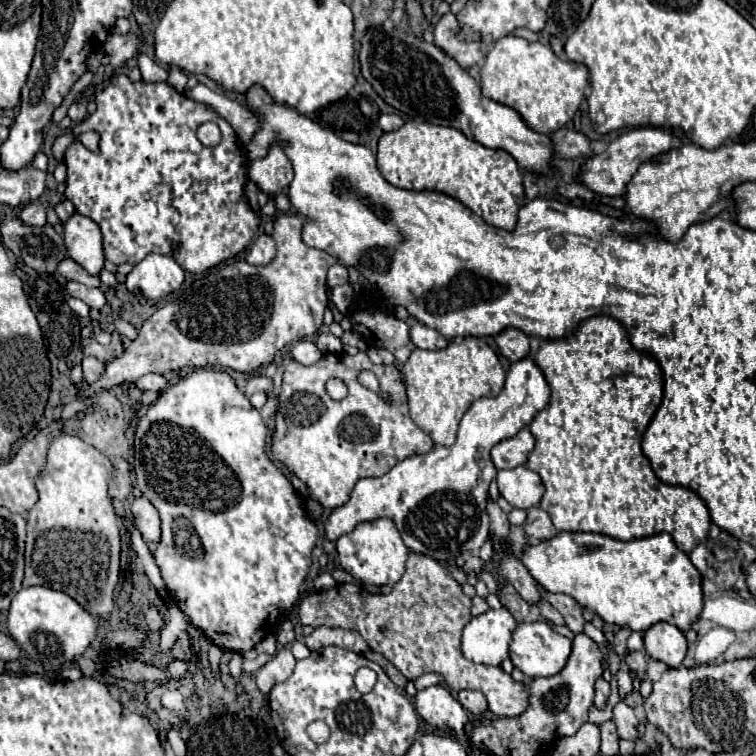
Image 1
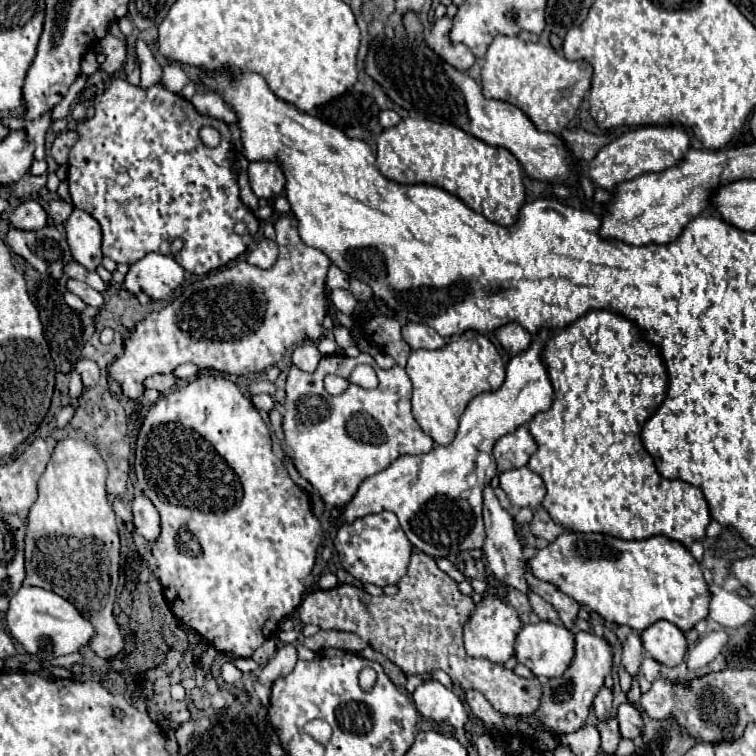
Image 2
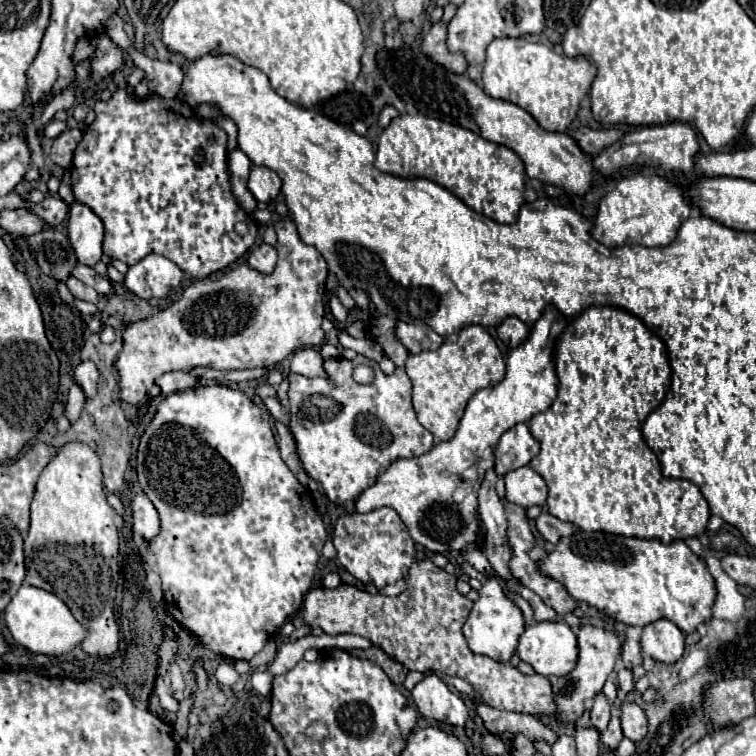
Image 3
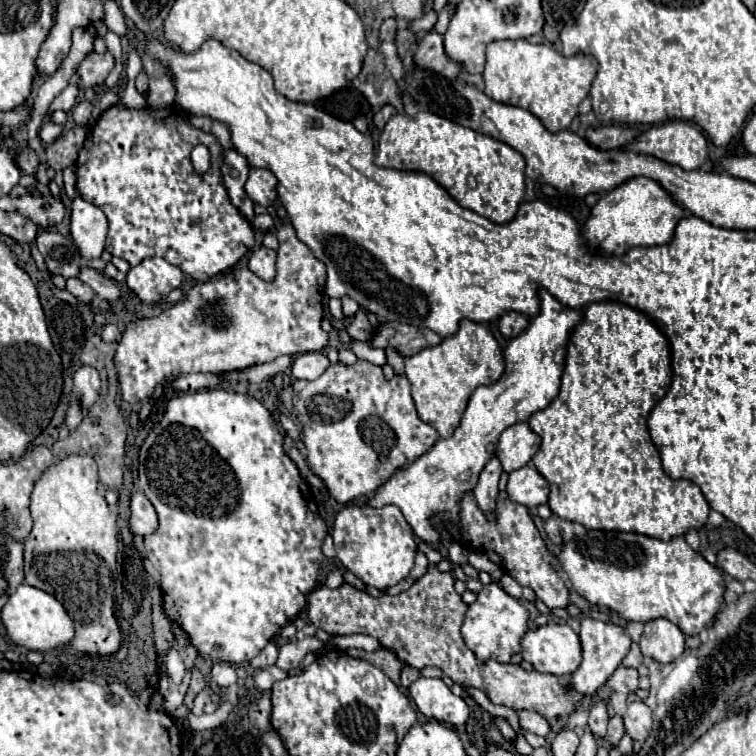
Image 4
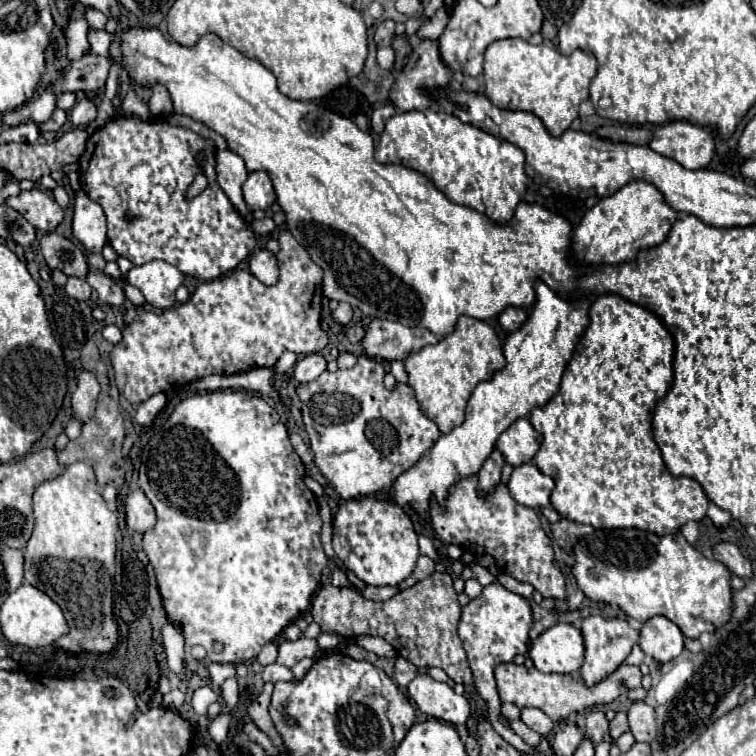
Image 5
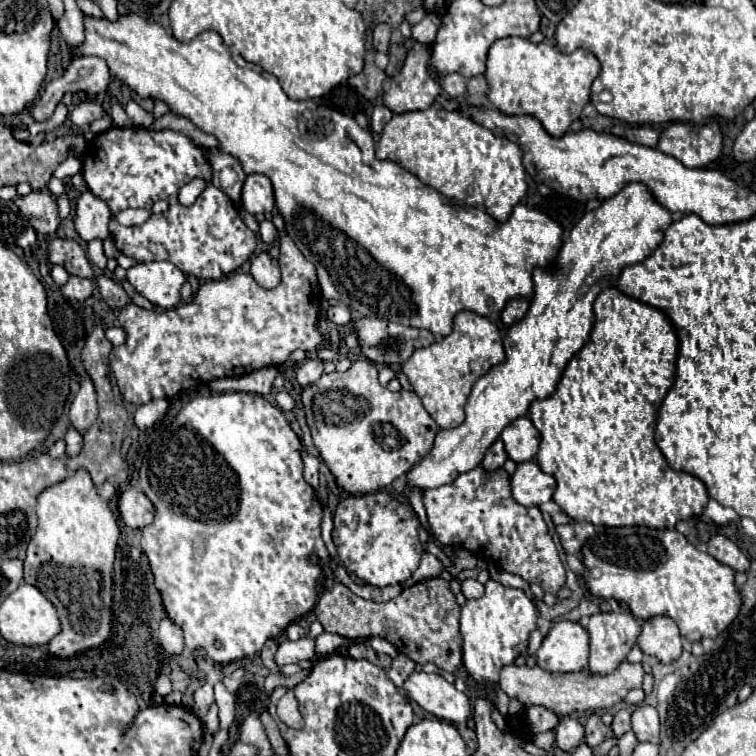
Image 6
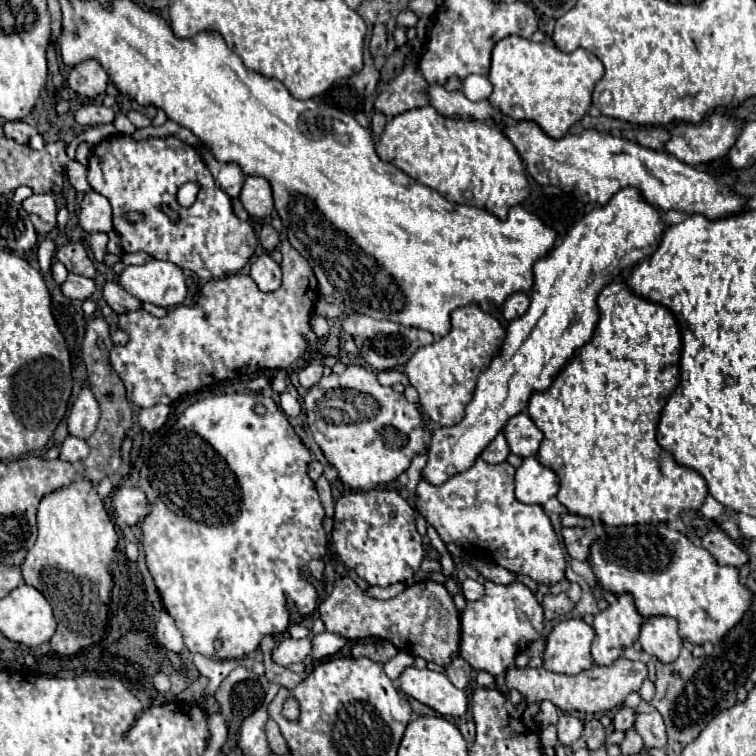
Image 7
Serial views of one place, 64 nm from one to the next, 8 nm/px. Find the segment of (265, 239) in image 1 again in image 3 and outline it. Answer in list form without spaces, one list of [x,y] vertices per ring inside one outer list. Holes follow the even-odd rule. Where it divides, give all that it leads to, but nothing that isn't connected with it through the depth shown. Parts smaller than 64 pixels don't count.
[[[260,244],[254,252],[250,252],[250,258],[248,258],[248,264],[262,272],[262,274],[272,274],[274,266],[276,266],[276,248],[274,246],[268,246],[268,244]]]

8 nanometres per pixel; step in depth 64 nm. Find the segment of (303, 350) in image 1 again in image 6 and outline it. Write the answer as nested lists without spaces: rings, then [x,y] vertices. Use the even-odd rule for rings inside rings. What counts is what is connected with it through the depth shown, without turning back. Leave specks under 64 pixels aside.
[[[306,358],[302,364],[296,368],[296,380],[300,386],[310,386],[322,376],[322,362],[318,358]]]

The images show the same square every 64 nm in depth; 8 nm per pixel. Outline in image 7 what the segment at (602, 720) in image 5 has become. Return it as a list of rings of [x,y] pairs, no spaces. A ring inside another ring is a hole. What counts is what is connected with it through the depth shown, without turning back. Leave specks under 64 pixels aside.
[[[598,718],[586,722],[584,732],[582,732],[582,738],[584,738],[584,742],[586,742],[586,746],[588,746],[590,750],[598,750],[600,746],[604,746],[606,732],[604,732],[604,726],[600,724]]]

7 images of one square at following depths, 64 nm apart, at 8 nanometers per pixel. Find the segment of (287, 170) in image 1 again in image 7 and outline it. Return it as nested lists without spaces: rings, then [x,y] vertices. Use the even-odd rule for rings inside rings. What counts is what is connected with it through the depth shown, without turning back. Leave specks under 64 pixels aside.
[[[248,176],[240,192],[240,202],[252,218],[270,216],[274,204],[272,204],[272,190],[268,180],[262,176]]]

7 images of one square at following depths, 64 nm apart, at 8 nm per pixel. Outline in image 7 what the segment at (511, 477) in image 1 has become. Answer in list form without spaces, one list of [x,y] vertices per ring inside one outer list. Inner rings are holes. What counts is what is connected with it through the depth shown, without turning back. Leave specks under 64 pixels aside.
[[[534,456],[524,458],[516,470],[516,498],[524,504],[546,504],[558,492],[558,476]]]

